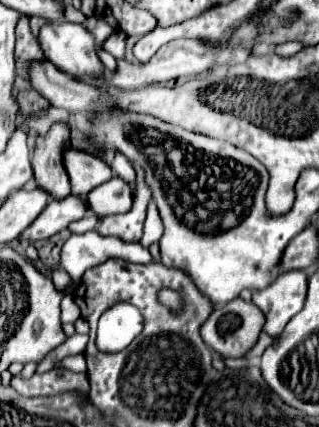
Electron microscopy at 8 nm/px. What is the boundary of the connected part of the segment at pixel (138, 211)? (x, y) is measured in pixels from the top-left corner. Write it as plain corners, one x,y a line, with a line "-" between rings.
133,162
133,166
135,166
135,172
137,172
137,186
135,186
135,196
133,196
133,206
131,206
131,210
129,210
129,212
125,212
125,214
115,214
115,216
103,218
103,220
101,220
101,224
97,226
97,232
99,232
101,236
117,236
117,238
121,238
123,242
139,242
139,238
141,238
141,234
143,234
145,210
147,210
147,204
149,204
149,200
151,200
151,190
147,188
147,182
145,182
145,172
141,170
141,166
137,166
135,162

